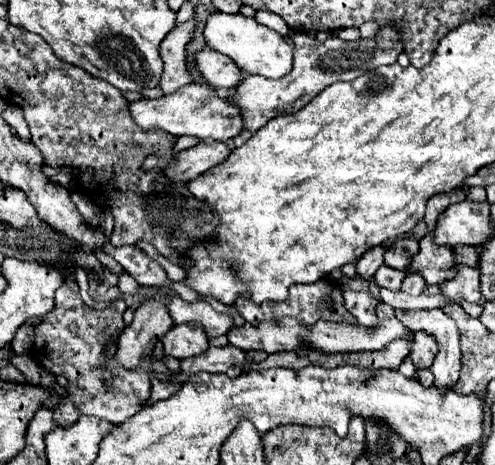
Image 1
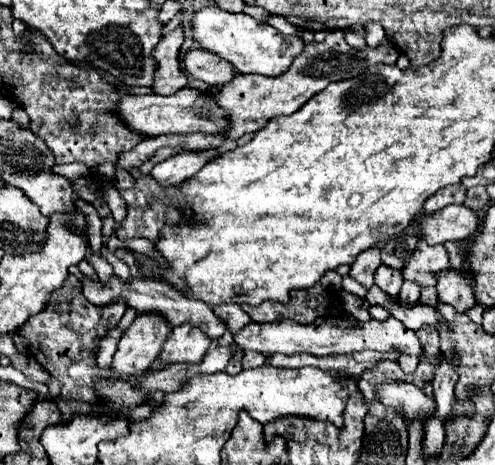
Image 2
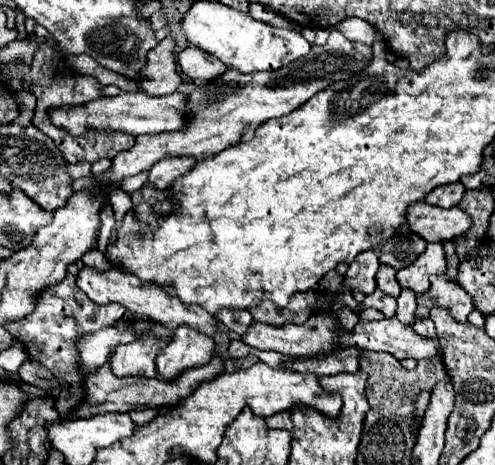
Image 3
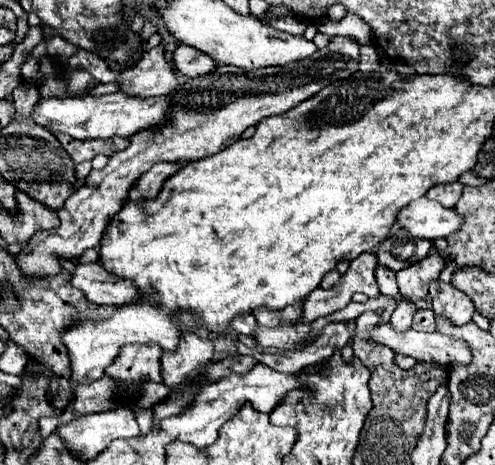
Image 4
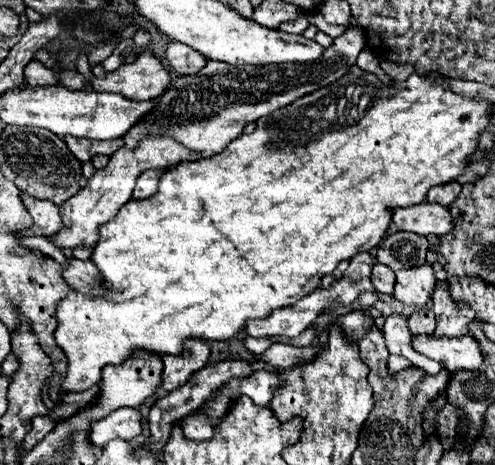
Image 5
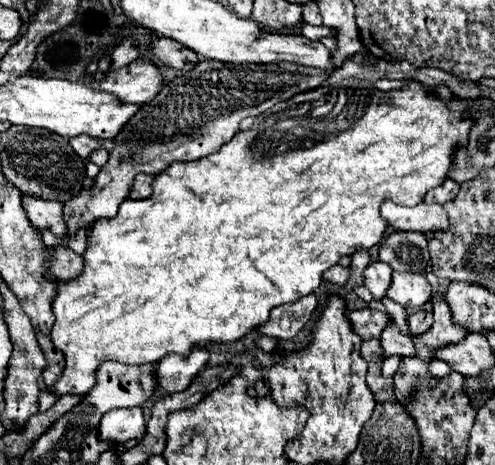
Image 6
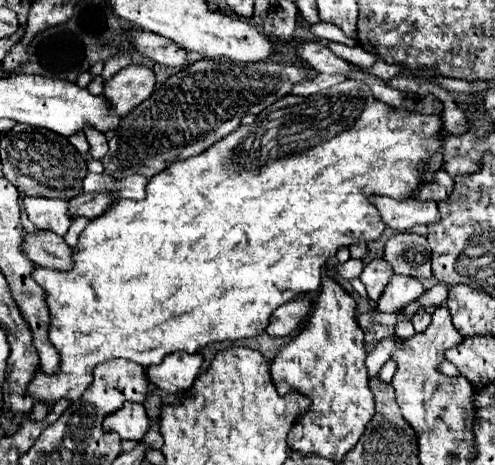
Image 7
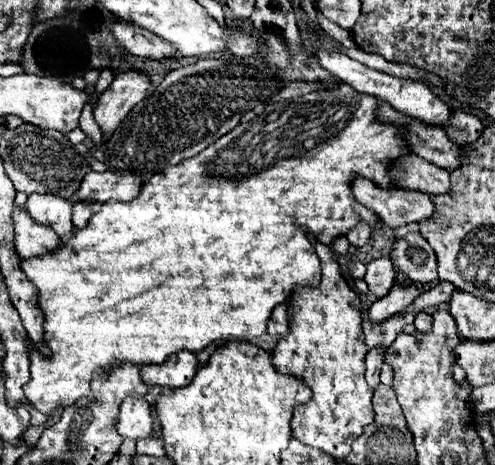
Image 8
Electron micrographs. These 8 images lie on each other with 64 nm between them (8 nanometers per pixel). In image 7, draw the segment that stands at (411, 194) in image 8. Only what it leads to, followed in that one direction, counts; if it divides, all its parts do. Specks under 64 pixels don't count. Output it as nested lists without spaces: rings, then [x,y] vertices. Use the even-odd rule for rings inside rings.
[[[370,196],[370,204],[374,204],[380,210],[382,222],[398,232],[404,232],[416,224],[430,224],[440,220],[438,206],[430,200],[396,200],[388,196]]]

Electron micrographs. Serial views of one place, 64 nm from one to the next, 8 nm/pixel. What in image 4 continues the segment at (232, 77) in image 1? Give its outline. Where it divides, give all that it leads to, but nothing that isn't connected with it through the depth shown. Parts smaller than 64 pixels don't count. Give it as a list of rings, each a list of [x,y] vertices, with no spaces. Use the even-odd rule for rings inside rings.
[[[180,44],[172,52],[172,60],[174,60],[174,68],[188,78],[202,76],[216,66],[216,62],[210,56],[204,56],[204,52],[198,52],[196,48],[188,48],[184,44]]]

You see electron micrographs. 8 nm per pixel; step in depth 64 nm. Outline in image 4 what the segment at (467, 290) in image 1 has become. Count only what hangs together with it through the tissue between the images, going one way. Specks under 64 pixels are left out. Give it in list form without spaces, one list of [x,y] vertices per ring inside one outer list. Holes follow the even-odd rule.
[[[434,280],[430,284],[430,298],[434,304],[436,316],[448,316],[452,324],[466,324],[474,316],[472,300],[464,292],[456,290],[452,284]]]

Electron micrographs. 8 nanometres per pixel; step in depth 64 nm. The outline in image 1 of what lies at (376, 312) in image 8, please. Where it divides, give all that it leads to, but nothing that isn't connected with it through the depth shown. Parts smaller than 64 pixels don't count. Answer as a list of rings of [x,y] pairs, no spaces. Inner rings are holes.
[[[426,234],[420,240],[420,250],[412,256],[412,264],[406,268],[406,274],[420,274],[426,284],[440,284],[448,278],[454,278],[454,258],[452,248],[438,246],[432,242],[432,234]]]

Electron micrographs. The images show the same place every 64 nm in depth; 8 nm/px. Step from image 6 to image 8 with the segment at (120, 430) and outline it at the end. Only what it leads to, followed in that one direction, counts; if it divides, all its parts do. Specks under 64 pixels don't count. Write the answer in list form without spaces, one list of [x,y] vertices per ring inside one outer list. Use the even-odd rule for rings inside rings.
[[[126,398],[120,406],[120,416],[116,430],[124,438],[140,440],[152,434],[150,404],[144,398]]]

